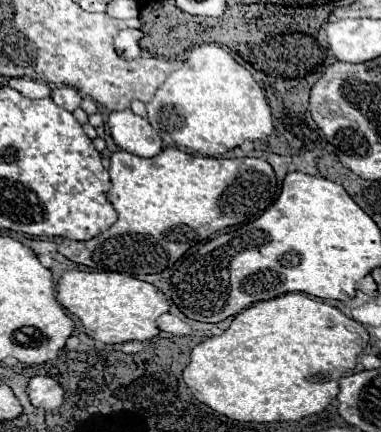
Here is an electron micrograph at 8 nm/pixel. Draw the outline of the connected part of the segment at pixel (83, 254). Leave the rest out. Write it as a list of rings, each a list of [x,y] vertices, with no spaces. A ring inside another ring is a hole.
[[[163,148],[153,158],[139,158],[125,150],[111,156],[111,190],[109,202],[115,206],[119,220],[99,236],[79,242],[63,240],[59,252],[77,264],[95,270],[113,270],[121,274],[157,274],[171,268],[195,242],[215,236],[219,230],[261,216],[277,198],[277,180],[269,162],[261,158],[209,158],[193,156],[179,148]]]

